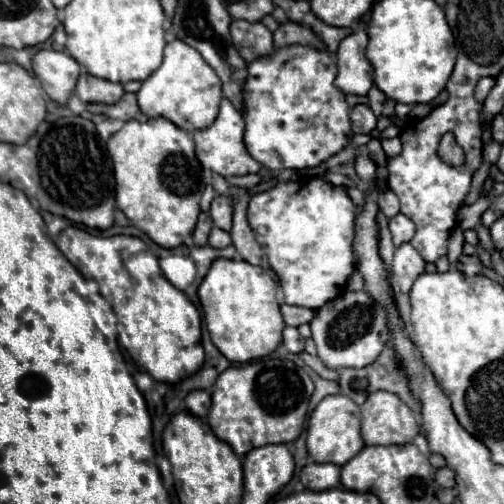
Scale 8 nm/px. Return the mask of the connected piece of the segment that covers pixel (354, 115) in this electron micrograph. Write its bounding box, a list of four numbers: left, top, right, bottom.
[351,104,377,134]

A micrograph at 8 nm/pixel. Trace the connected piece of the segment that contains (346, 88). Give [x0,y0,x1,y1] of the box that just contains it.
[335,24,375,96]

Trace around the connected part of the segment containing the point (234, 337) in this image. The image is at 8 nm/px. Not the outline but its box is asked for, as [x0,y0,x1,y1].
[199,258,283,364]

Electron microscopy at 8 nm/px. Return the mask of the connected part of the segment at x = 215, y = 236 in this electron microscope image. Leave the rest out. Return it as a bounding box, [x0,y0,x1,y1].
[209,228,231,248]

